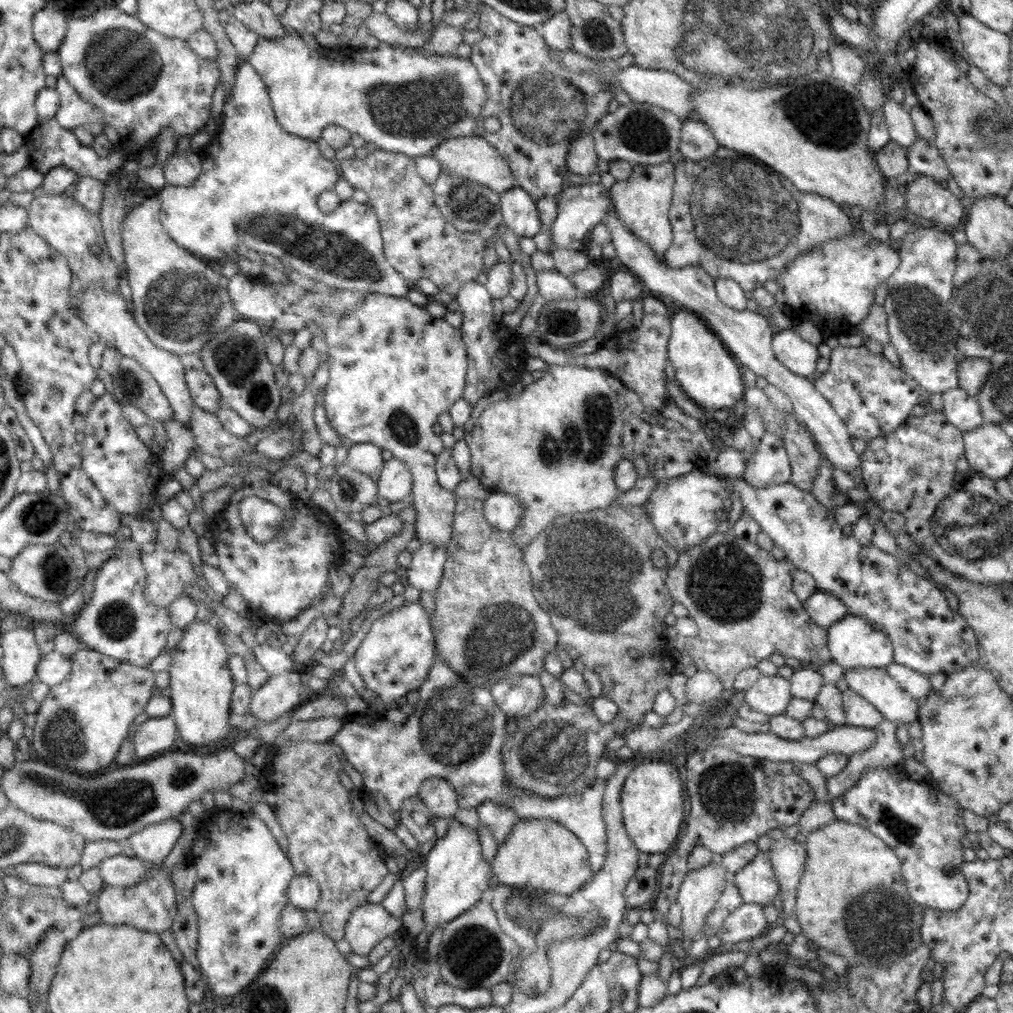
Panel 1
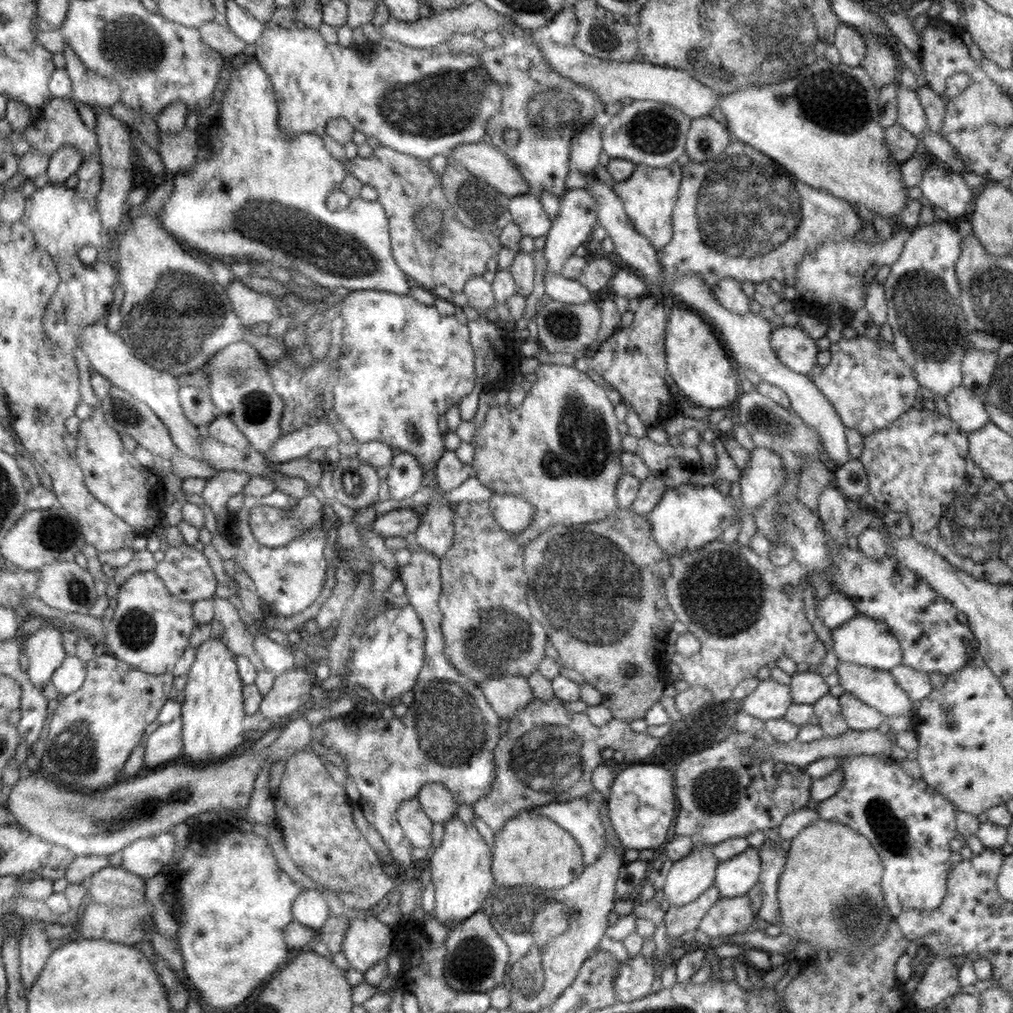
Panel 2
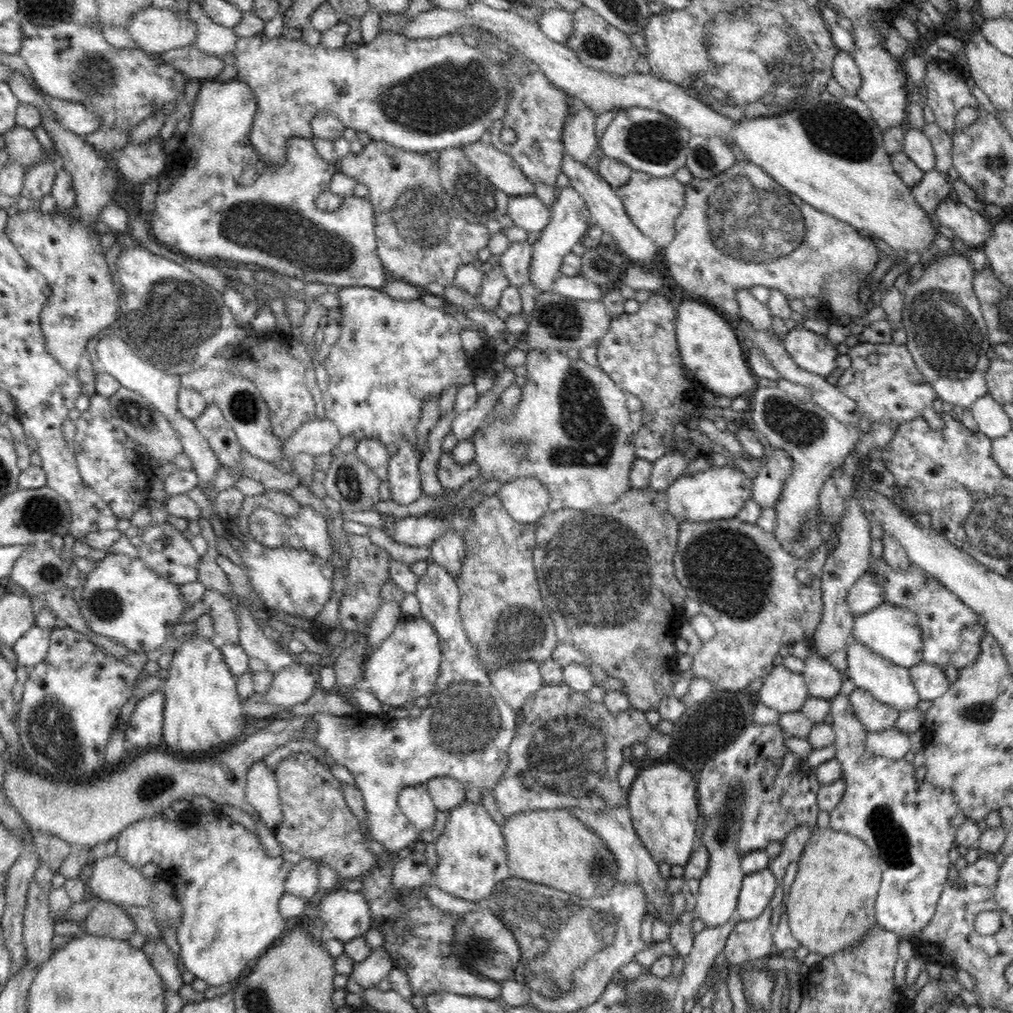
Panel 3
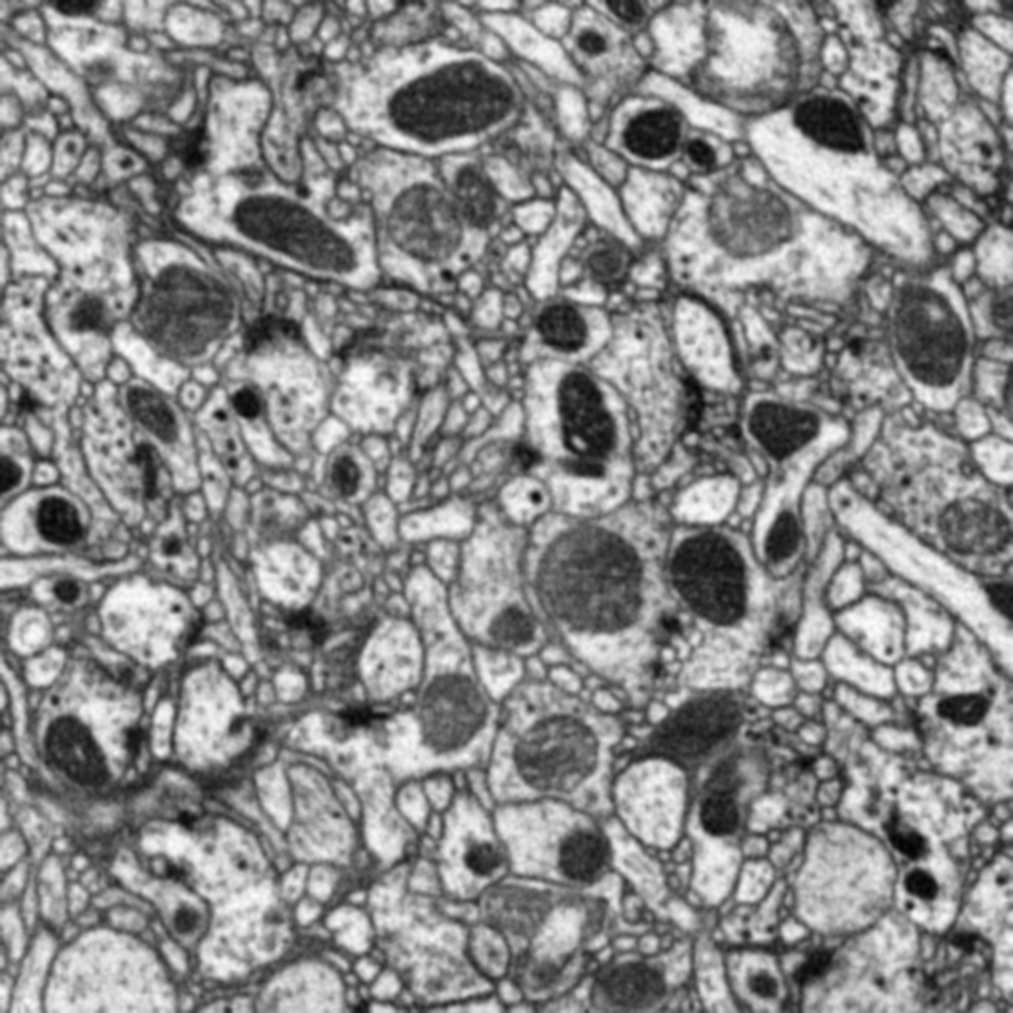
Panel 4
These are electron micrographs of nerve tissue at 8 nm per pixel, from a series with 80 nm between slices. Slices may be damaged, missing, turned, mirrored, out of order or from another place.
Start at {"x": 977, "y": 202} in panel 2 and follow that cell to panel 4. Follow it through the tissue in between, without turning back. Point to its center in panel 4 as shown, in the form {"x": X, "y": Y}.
{"x": 1001, "y": 262}

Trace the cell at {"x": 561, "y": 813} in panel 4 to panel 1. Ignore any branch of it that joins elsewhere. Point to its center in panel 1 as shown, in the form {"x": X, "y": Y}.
{"x": 543, "y": 854}

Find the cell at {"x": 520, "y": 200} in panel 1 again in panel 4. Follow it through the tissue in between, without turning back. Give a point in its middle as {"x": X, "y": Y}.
{"x": 533, "y": 216}

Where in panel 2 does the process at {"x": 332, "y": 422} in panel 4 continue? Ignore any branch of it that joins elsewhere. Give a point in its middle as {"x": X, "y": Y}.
{"x": 293, "y": 446}

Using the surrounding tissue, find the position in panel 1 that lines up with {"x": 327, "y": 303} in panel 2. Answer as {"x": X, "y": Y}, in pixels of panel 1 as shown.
{"x": 320, "y": 302}

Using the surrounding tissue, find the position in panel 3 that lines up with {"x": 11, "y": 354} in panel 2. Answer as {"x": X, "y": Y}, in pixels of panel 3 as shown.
{"x": 17, "y": 354}

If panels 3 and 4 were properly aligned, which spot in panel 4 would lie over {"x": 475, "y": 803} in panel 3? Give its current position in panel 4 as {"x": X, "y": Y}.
{"x": 467, "y": 804}

